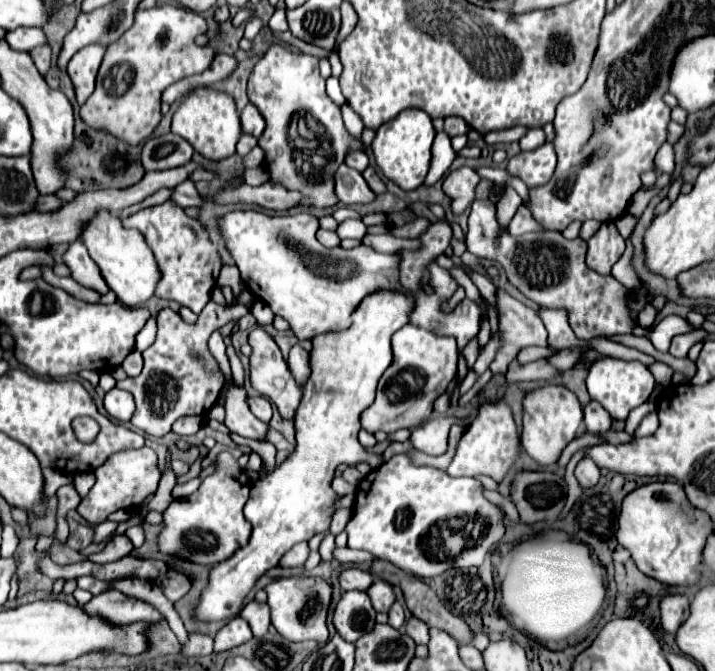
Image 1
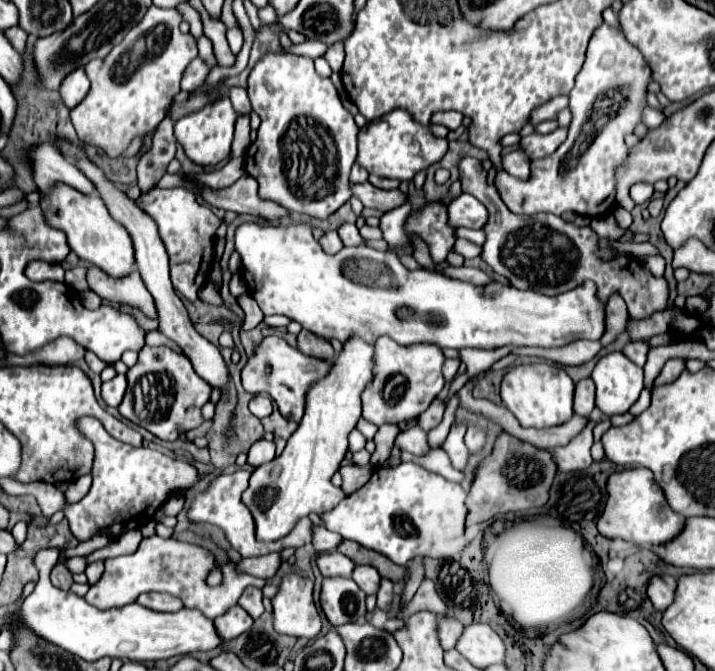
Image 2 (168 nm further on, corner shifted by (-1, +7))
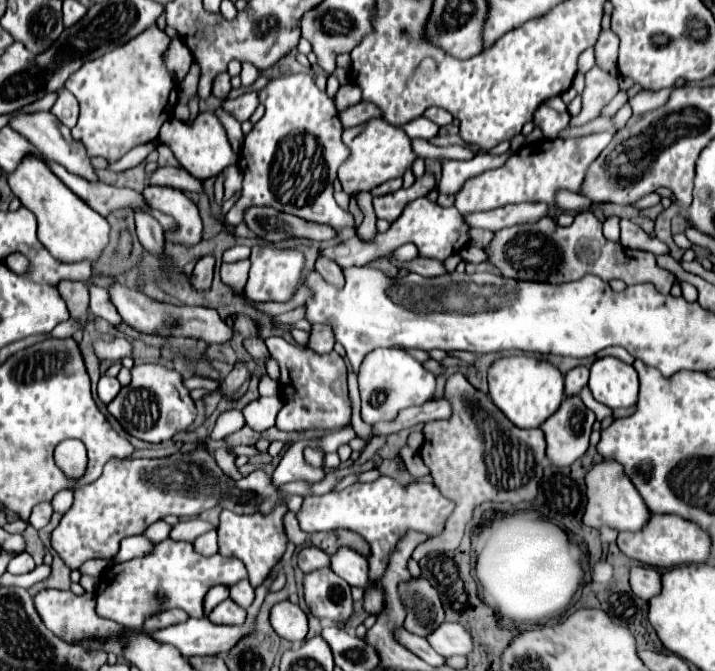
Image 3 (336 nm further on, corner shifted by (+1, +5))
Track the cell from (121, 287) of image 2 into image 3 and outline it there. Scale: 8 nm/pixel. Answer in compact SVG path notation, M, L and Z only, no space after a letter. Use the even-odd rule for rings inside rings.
M114 283L110 289L110 297L122 315L124 323L134 327L140 333L154 335L156 331L164 333L166 337L196 337L208 343L228 343L232 339L232 329L220 319L218 311L212 307L172 307L160 301L154 301L134 289Z

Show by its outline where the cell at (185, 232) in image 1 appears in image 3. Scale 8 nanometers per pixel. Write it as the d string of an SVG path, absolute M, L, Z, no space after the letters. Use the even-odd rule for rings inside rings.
M148 185L144 189L144 197L152 209L158 209L176 219L178 231L166 233L166 241L194 245L202 237L202 221L196 205L174 187L154 187Z

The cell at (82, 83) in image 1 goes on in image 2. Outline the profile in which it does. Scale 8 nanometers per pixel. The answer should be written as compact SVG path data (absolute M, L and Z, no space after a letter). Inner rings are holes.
M80 67L68 73L68 77L64 77L60 85L60 95L62 95L62 101L72 109L88 95L88 89L90 89L88 75L84 73L84 67Z

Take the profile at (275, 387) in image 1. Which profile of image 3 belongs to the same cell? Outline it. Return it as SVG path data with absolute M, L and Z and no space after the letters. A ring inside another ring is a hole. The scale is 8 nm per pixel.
M268 337L266 341L268 351L280 363L280 395L284 407L276 417L276 427L282 431L306 431L306 429L320 429L320 431L334 431L342 429L350 423L352 405L348 397L346 385L346 363L344 359L332 351L326 355L318 355L310 349L296 347L282 337Z

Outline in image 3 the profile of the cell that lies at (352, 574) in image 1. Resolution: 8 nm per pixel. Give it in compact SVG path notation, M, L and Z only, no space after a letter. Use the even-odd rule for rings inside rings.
M314 545L304 547L304 549L298 553L298 567L300 567L304 573L310 573L310 571L314 571L314 569L318 569L318 567L324 567L324 565L328 565L328 555L326 555L322 549L314 547Z

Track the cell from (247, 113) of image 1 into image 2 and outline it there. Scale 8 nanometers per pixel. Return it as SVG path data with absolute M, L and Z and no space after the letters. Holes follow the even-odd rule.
M232 87L230 89L230 101L232 101L232 107L236 109L236 113L240 113L240 115L250 115L252 113L252 105L248 101L246 89Z

